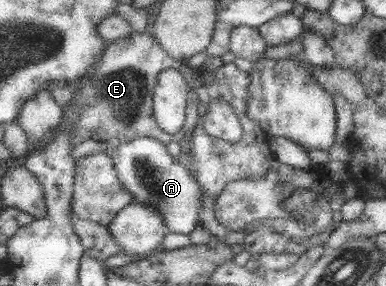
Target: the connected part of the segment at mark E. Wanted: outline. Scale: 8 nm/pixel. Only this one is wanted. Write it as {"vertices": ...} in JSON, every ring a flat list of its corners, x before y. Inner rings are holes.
{"vertices":[[145,31,131,32,128,36,108,43,101,57,98,67,88,76,81,76,78,82,78,92,72,95,72,105,78,111,77,120,70,130,70,136,81,136,105,145,109,138,118,138,119,142,128,142,133,138,153,138,166,145,169,142,178,142,187,138,192,132,196,121,200,118,197,110,197,96,194,91,188,90,186,117,182,128,174,134,162,132,153,120,150,102,156,75,161,70,172,68,178,70,187,82,196,78,199,68,192,68,185,60,176,61,160,49,159,44]]}

